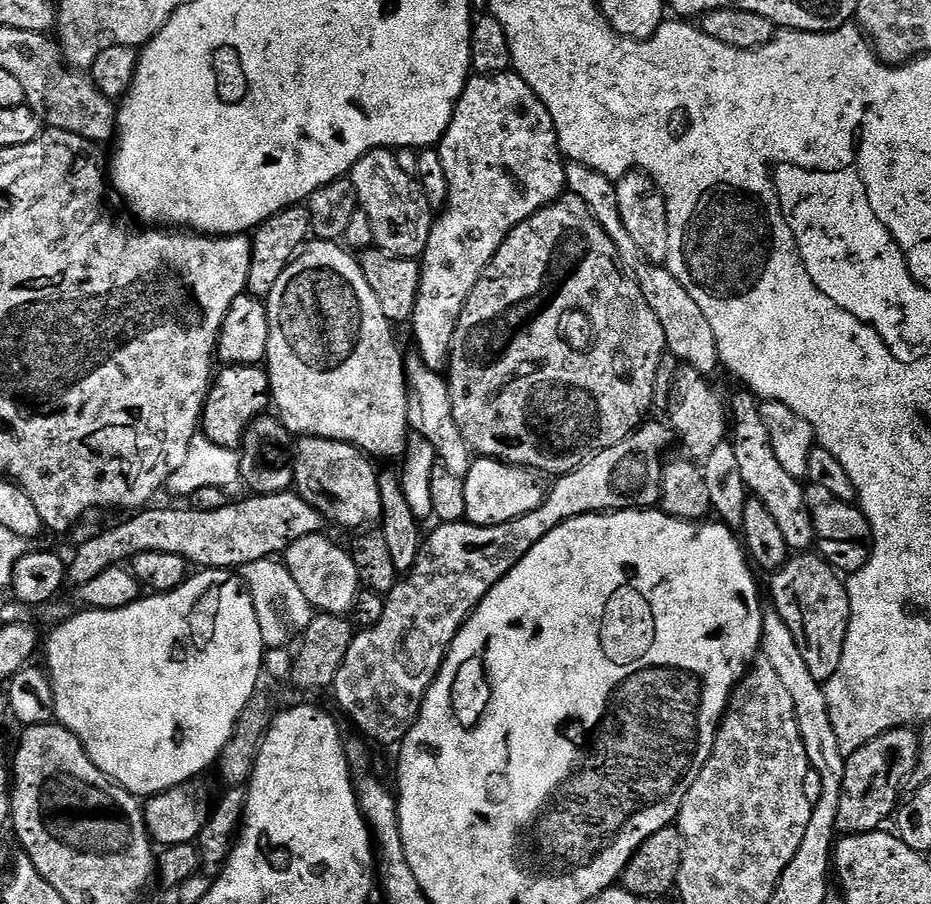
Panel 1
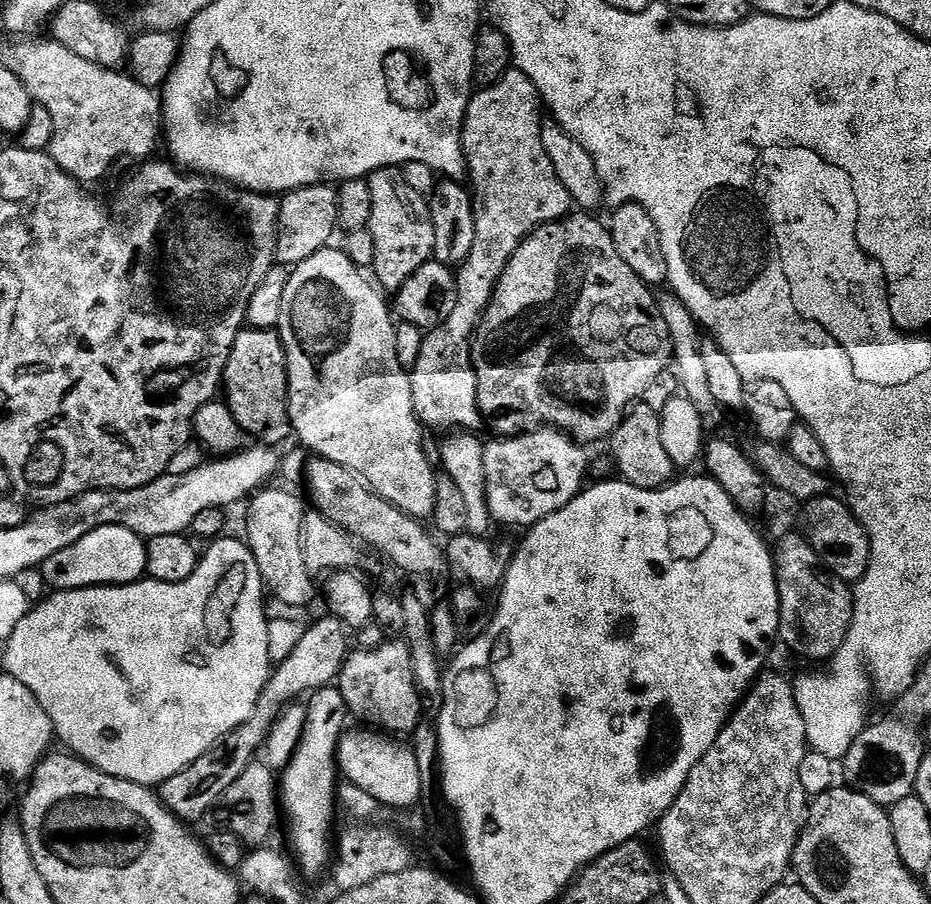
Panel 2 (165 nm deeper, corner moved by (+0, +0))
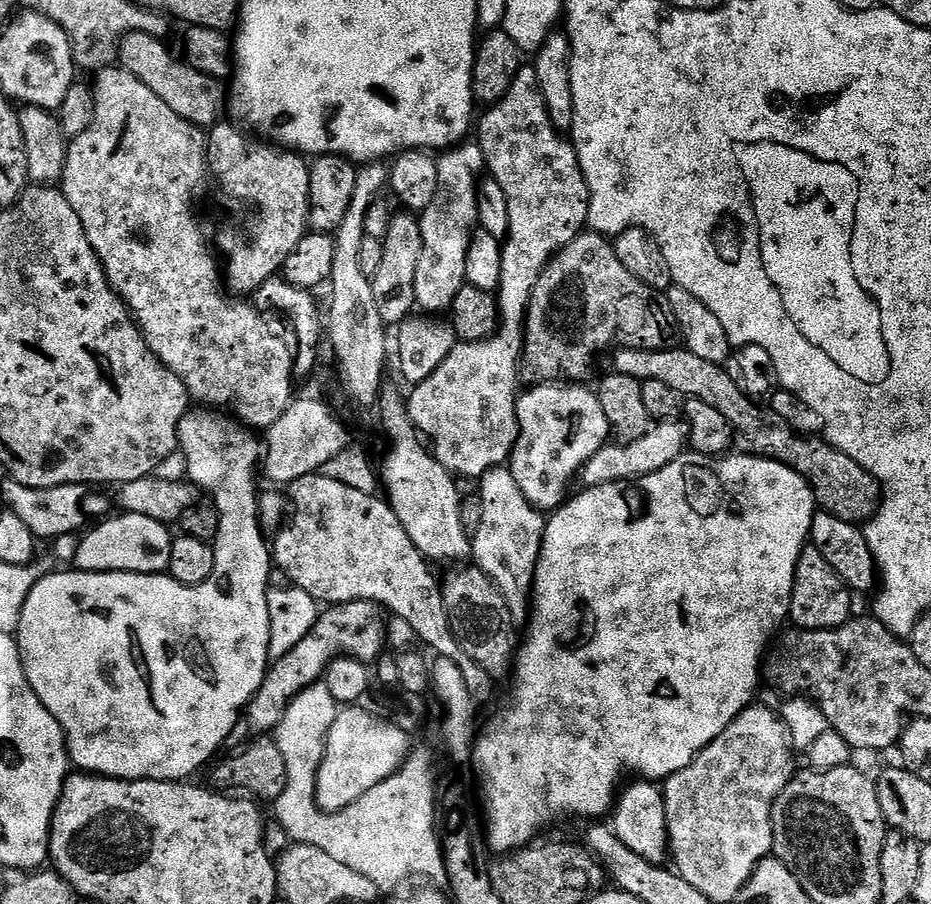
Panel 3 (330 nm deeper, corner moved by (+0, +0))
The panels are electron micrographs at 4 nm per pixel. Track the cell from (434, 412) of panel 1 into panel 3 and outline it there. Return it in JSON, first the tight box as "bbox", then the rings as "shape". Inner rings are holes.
{"bbox":[471,467,545,626],"shape":[[[507,467],[495,468],[479,477],[481,522],[474,528],[471,559],[475,567],[481,568],[494,582],[494,586],[506,598],[510,606],[512,621],[518,626],[527,625],[532,606],[532,583],[536,573],[538,554],[544,537],[545,513],[535,508],[518,490],[511,472]]]}

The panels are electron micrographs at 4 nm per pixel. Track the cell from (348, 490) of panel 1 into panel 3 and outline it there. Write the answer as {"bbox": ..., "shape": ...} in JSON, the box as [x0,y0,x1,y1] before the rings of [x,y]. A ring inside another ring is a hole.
{"bbox":[440,566,518,682],"shape":[[[456,566],[452,573],[442,580],[440,593],[444,599],[446,606],[446,614],[450,618],[450,626],[452,633],[458,638],[458,646],[469,658],[474,658],[474,662],[478,662],[478,666],[482,666],[482,670],[486,670],[486,674],[491,676],[493,681],[500,682],[504,675],[511,673],[514,668],[514,661],[518,651],[518,636],[516,640],[516,632],[518,625],[512,621],[510,614],[510,606],[506,606],[506,598],[502,598],[502,594],[494,586],[494,582],[490,582],[490,578],[486,578],[486,574],[481,568],[475,566]]]}

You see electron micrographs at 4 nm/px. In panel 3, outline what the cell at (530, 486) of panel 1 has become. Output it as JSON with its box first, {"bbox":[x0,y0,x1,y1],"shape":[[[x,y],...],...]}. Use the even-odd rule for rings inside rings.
{"bbox":[506,382,610,514],"shape":[[[540,382],[529,387],[532,388],[529,392],[521,391],[516,401],[518,434],[512,447],[512,459],[506,467],[518,484],[518,490],[522,490],[526,502],[545,514],[555,512],[564,503],[569,495],[568,483],[583,473],[586,462],[590,462],[590,458],[594,458],[594,454],[598,454],[598,450],[602,450],[610,440],[602,402],[592,388],[584,387],[588,386],[580,382]]]}

